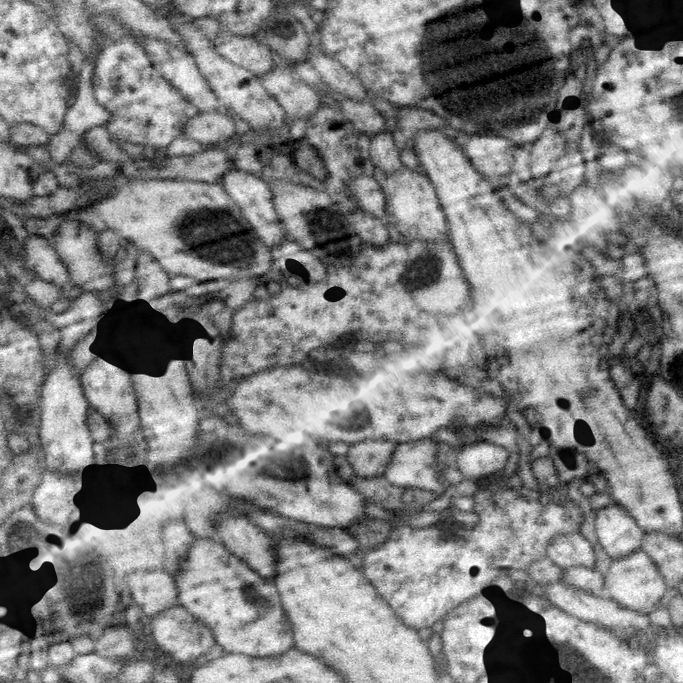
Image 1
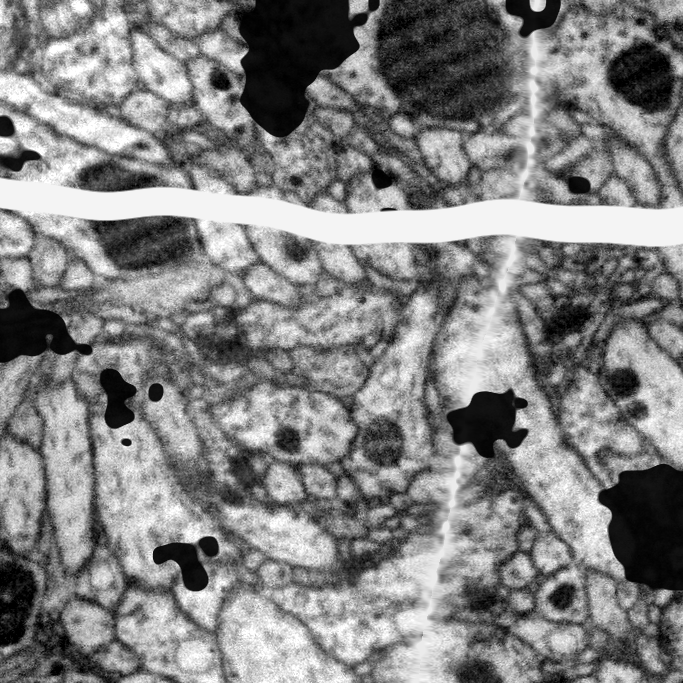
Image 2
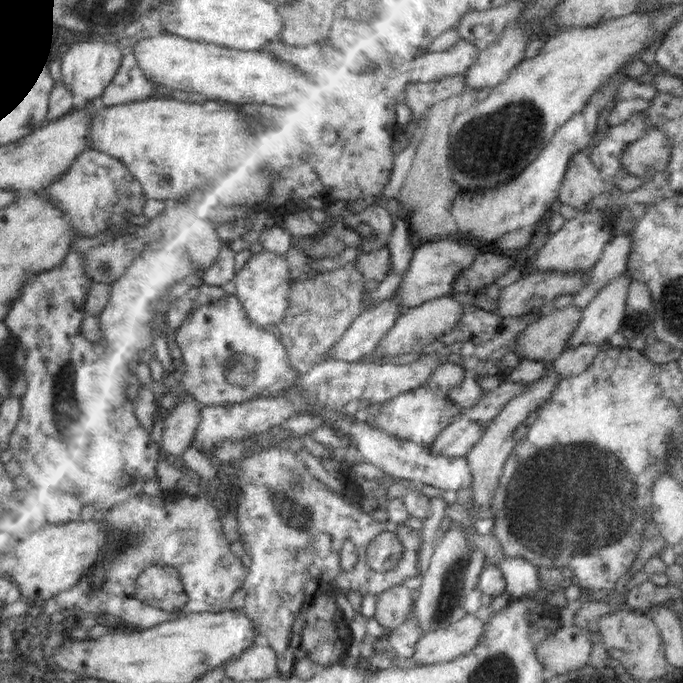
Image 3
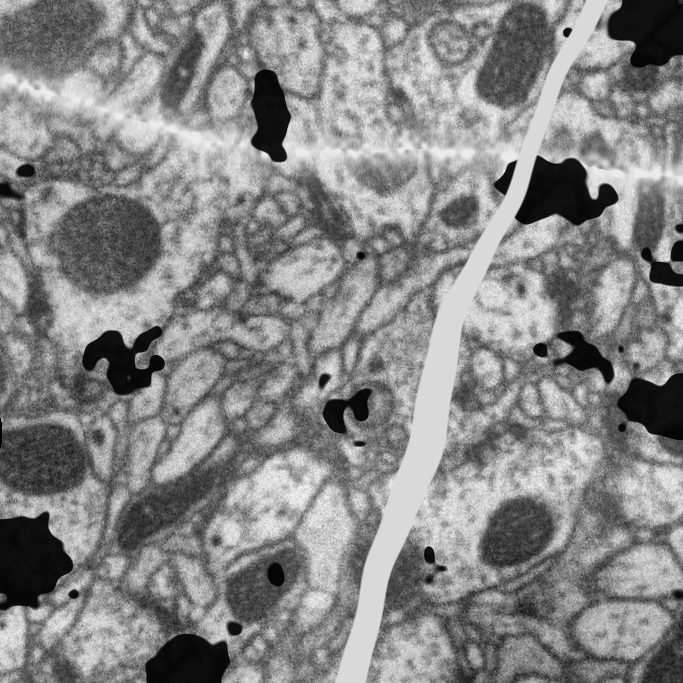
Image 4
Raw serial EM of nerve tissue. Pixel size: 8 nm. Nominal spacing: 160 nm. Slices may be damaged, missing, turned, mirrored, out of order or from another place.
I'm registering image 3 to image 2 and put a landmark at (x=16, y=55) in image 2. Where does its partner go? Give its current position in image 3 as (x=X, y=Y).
(x=653, y=79)

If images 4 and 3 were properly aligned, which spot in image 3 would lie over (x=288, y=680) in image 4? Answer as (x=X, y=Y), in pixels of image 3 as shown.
(x=507, y=25)

